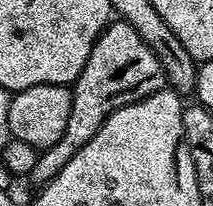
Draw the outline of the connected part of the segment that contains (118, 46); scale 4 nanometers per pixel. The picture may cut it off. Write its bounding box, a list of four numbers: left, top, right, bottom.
[28,19,166,183]

